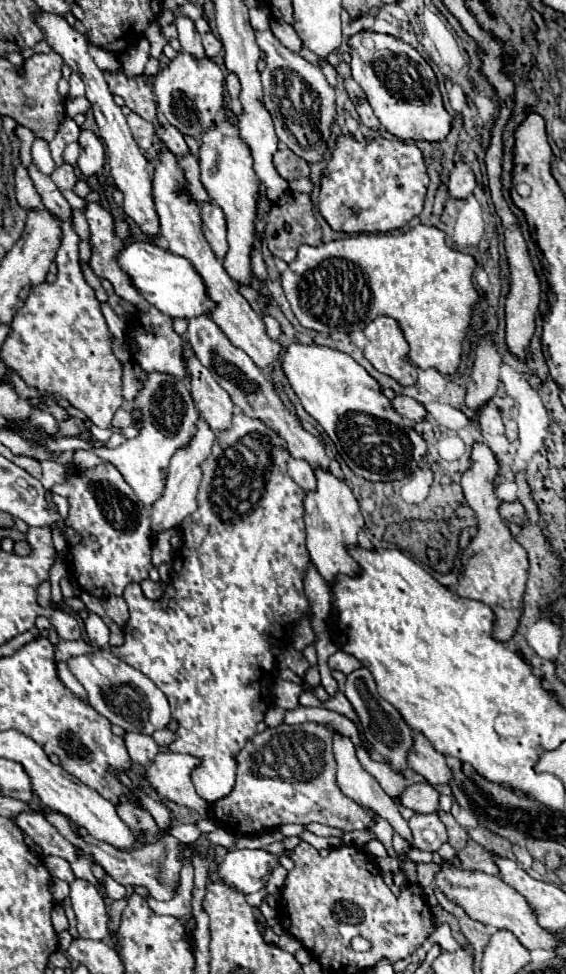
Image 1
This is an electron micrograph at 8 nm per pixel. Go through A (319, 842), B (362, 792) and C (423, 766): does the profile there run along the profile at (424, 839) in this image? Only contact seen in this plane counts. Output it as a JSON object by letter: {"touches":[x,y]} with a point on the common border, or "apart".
{"A":"apart","B":{"touches":[411,833]},"C":"apart"}

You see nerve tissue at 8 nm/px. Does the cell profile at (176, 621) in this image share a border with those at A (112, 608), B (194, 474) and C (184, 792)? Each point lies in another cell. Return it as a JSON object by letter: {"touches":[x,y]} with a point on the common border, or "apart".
{"A":{"touches":[128,610]},"B":{"touches":[199,483]},"C":{"touches":[191,773]}}

